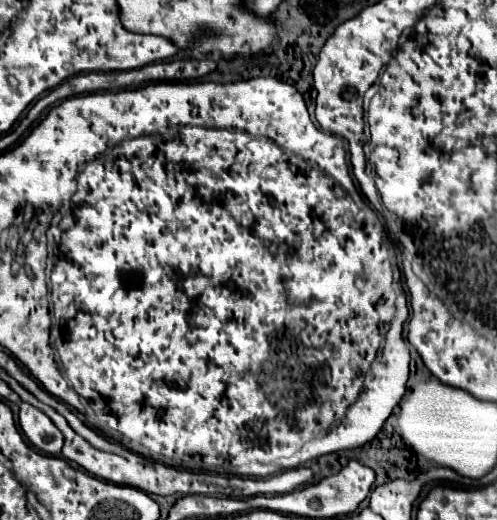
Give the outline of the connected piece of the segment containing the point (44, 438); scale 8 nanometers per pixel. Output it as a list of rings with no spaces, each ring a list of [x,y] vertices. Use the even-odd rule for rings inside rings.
[[[18,403],[20,411],[18,411],[18,421],[20,427],[24,431],[24,435],[28,437],[28,441],[48,453],[48,455],[60,455],[62,449],[62,433],[56,429],[56,425],[36,407],[28,405],[28,403]]]

